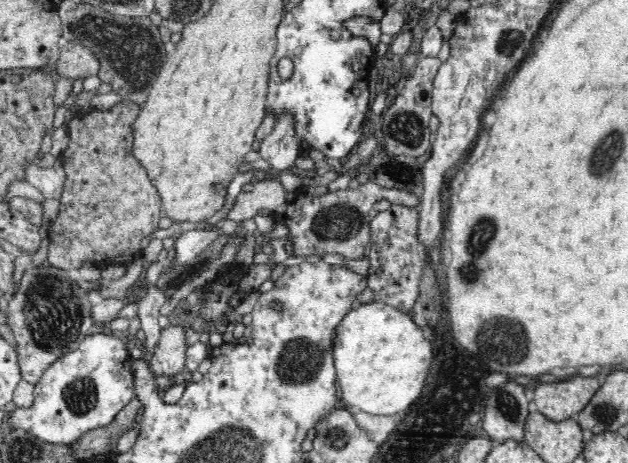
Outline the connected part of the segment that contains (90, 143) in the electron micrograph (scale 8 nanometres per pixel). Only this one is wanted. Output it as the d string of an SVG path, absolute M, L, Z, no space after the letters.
M120 101L109 112L91 107L76 112L69 122L68 146L59 158L60 167L66 180L59 199L57 220L50 228L48 264L62 270L76 273L84 262L104 271L112 264L129 264L142 256L142 240L159 228L162 203L159 202L158 189L152 184L146 167L132 154L132 123L135 111L140 108L135 102Z

